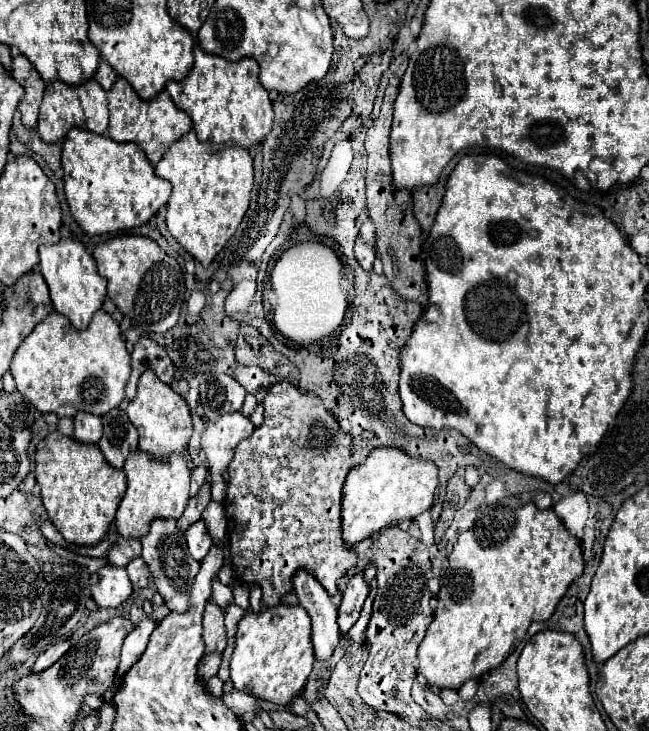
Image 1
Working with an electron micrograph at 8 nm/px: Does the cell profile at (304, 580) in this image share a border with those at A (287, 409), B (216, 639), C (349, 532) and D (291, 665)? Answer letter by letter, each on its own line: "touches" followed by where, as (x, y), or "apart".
A: touches (314, 576)
B: apart
C: apart
D: touches (311, 629)

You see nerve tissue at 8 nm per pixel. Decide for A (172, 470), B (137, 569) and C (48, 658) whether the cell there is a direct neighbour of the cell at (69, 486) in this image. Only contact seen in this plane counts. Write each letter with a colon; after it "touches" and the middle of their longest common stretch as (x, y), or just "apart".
A: touches (122, 497)
B: apart
C: apart

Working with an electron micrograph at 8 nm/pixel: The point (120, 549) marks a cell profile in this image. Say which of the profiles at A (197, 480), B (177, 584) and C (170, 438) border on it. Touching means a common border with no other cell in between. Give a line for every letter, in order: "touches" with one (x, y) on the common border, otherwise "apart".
A: apart
B: touches (141, 548)
C: apart

